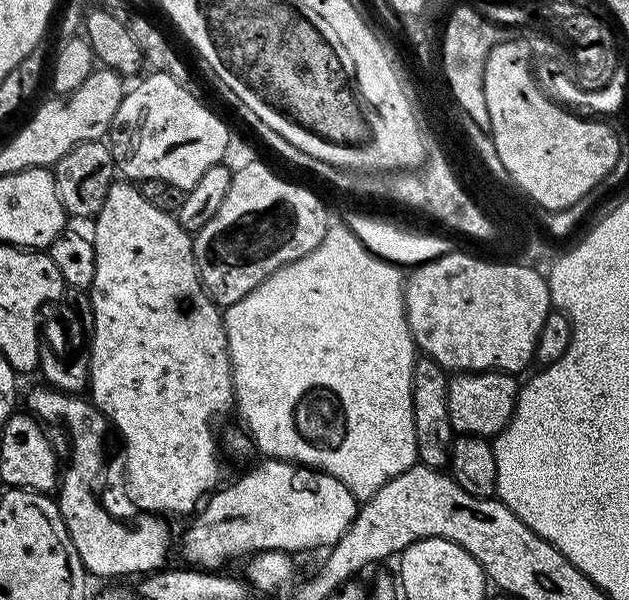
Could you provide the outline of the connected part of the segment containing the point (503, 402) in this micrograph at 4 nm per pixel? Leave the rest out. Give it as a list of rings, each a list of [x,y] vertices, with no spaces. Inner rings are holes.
[[[502,370],[459,372],[450,379],[449,412],[456,435],[494,439],[509,424],[519,399],[520,379]]]

